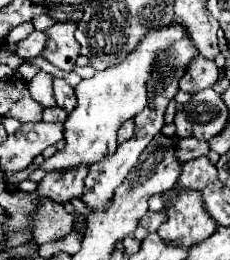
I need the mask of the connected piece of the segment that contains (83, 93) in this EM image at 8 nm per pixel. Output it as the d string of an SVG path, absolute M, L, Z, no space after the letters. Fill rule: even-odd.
M172 22L168 26L162 26L154 32L148 32L138 46L124 58L124 62L114 64L106 68L104 72L96 72L90 80L82 80L74 90L78 104L74 112L66 118L64 122L64 150L56 152L52 158L44 160L40 168L46 172L50 170L68 170L78 164L94 164L102 160L106 154L112 154L116 150L116 132L118 126L134 118L142 108L148 104L148 88L146 88L146 78L152 74L152 68L156 64L156 58L160 50L170 48L174 42L188 38L188 28L182 22Z

